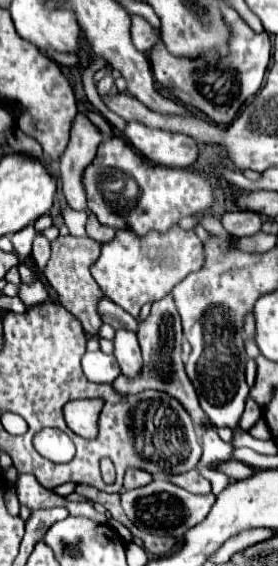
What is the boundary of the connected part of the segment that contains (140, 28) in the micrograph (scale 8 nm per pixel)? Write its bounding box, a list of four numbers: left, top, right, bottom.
[130,16,160,52]

